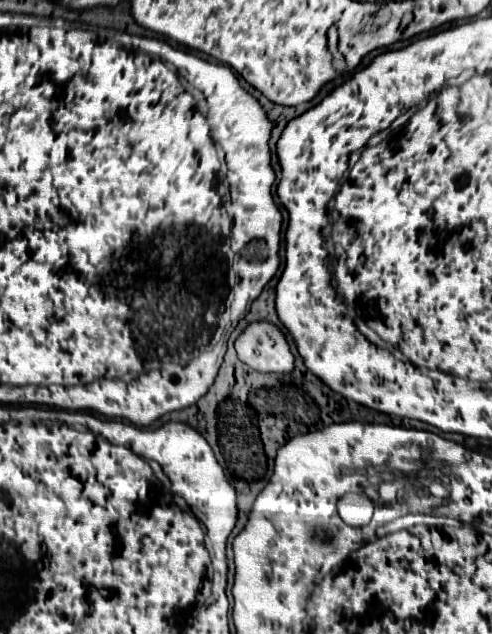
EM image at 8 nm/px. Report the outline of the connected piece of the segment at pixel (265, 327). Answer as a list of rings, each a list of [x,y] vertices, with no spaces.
[[[269,322],[249,324],[235,340],[235,350],[239,360],[257,372],[293,370],[293,354],[285,334]]]

